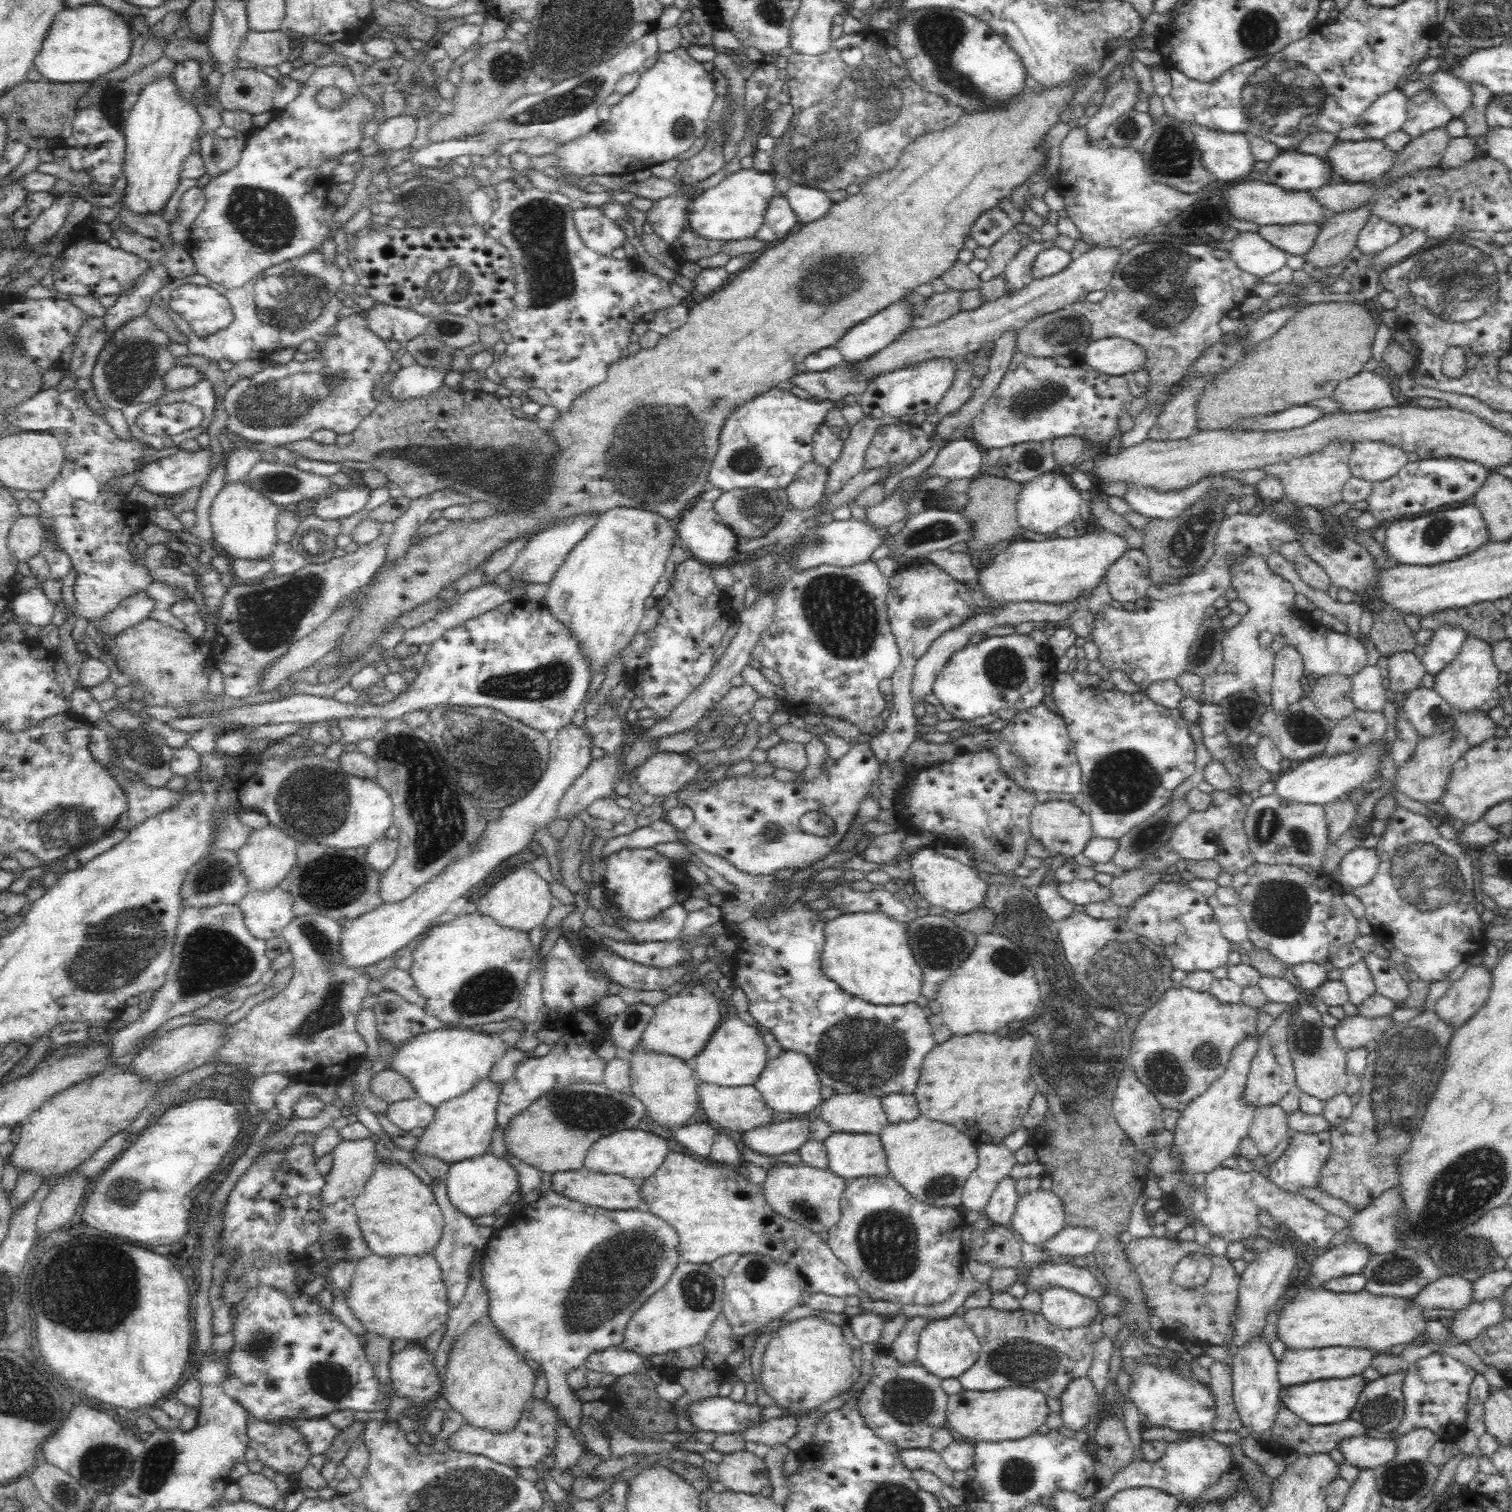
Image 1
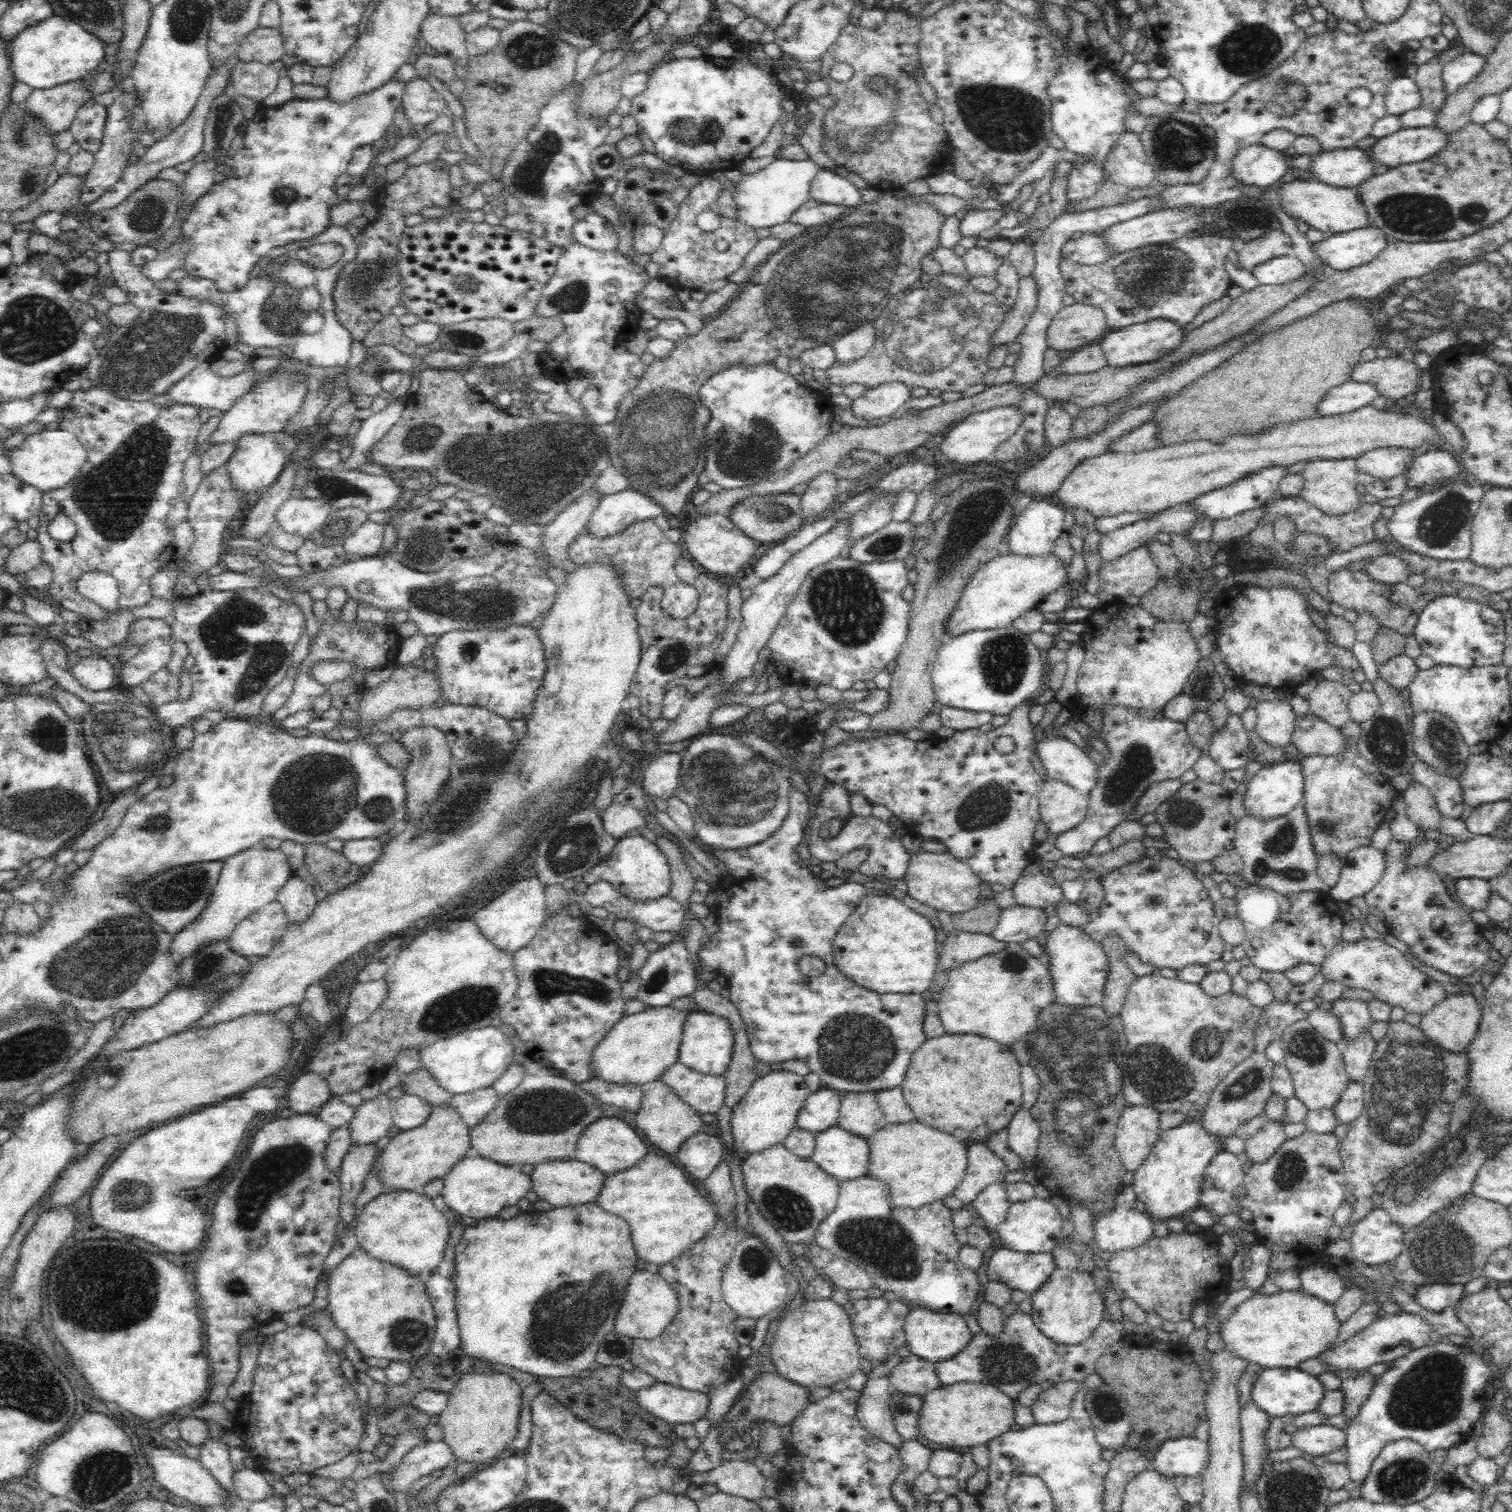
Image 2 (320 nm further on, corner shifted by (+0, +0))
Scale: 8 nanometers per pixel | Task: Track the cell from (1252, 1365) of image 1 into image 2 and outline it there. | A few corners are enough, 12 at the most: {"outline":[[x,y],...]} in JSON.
{"outline":[[1248,1402],[1239,1412],[1243,1484],[1254,1486],[1270,1450],[1270,1417]]}

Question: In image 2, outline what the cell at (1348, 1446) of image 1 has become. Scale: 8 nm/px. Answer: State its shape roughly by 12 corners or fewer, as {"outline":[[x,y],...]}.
{"outline":[[1328,1424],[1294,1430],[1291,1446],[1322,1456],[1344,1446],[1344,1429]]}

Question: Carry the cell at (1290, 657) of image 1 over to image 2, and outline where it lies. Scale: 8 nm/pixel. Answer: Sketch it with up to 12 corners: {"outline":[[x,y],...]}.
{"outline":[[1262,700],[1255,731],[1272,746],[1291,742],[1296,714],[1288,700]]}

